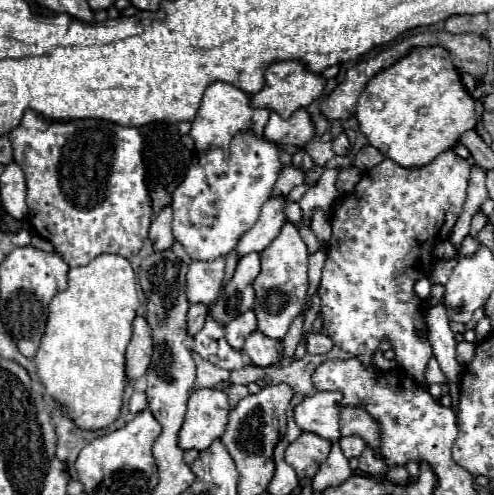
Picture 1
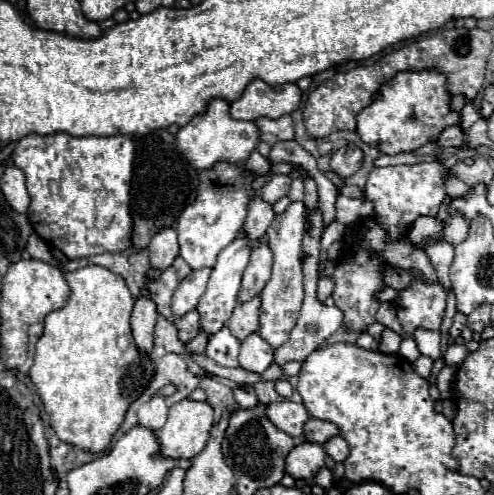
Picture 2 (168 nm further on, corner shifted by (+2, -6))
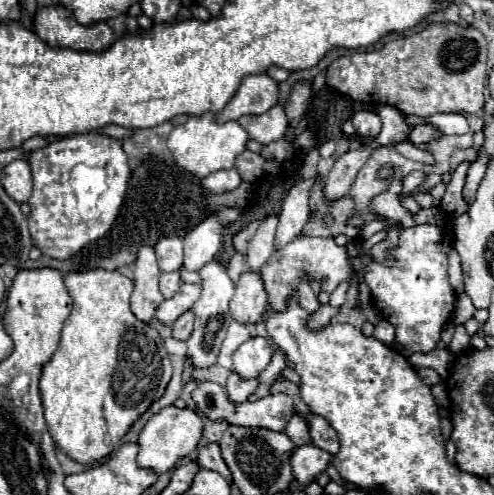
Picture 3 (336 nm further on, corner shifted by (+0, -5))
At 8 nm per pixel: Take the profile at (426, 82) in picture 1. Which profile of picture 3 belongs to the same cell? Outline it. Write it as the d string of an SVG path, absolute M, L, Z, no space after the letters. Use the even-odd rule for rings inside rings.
M357 111L351 121L353 121L357 135L361 135L361 137L375 137L381 131L381 119L379 119L379 115L375 115L371 111Z

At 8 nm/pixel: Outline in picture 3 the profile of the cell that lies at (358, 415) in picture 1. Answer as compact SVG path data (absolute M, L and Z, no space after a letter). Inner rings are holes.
M293 415L291 421L287 421L285 435L287 435L297 447L299 447L299 445L307 445L307 443L311 443L307 421L305 421L301 415Z

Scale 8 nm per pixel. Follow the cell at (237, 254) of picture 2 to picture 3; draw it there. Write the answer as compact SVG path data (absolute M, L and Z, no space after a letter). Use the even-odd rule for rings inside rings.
M209 261L201 271L201 287L203 293L197 299L197 303L193 305L193 313L195 313L195 329L191 333L191 337L187 339L187 357L191 359L195 369L207 369L213 367L217 363L217 355L229 325L229 301L233 297L233 281L227 275L227 269L223 265L219 265L219 261Z

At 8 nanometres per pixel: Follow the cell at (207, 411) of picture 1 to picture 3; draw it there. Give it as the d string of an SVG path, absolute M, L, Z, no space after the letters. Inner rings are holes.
M173 405L161 409L145 423L145 427L139 433L139 439L137 439L137 445L139 445L137 463L139 463L139 467L151 469L157 475L171 471L179 459L183 459L185 455L189 455L197 447L197 443L201 439L201 431L203 431L203 421L195 411L191 411L187 407L177 409Z

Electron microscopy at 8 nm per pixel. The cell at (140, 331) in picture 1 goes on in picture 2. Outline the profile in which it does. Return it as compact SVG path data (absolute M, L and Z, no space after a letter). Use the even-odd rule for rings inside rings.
M143 290L141 298L135 300L135 308L131 314L131 332L135 346L143 354L151 354L153 350L153 326L157 320L155 304L149 300L149 292Z

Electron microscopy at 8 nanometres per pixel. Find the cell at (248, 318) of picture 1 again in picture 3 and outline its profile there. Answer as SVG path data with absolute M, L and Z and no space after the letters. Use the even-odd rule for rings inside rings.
M243 271L235 285L235 295L231 299L229 313L233 315L235 321L253 325L263 319L263 313L267 313L267 309L269 309L269 301L261 273Z

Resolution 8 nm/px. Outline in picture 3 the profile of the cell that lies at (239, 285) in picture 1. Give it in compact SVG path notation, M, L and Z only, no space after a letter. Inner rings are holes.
M269 215L259 223L257 233L249 241L249 253L247 253L247 265L251 271L259 271L261 265L271 257L275 251L275 227L277 227L277 215Z

